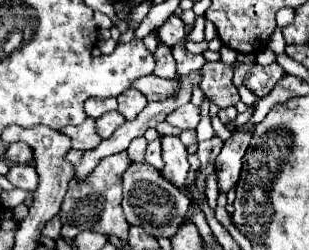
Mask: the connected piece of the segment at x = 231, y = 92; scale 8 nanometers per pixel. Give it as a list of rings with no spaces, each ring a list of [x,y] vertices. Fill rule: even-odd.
[[[221,61],[205,63],[201,69],[199,87],[217,107],[229,107],[239,101],[239,93],[231,77],[233,77],[231,65],[223,65]]]

